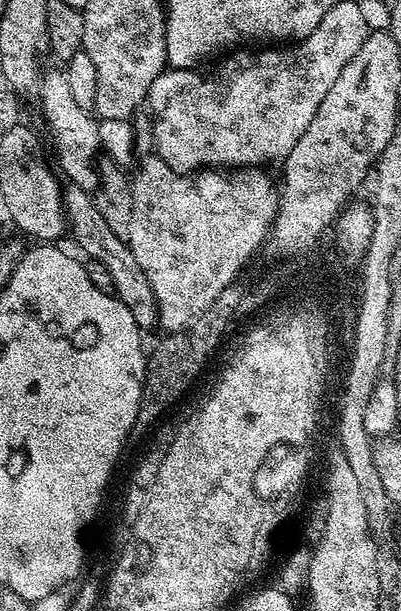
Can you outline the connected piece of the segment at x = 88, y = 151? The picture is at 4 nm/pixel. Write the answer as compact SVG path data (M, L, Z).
M63 71L43 73L38 85L39 96L48 132L52 135L52 144L56 147L56 156L65 172L63 175L68 175L67 179L82 190L95 193L100 186L100 173L96 164L96 152L98 154L100 148L97 117L89 109L78 106L78 102L70 94L70 82L66 82Z

